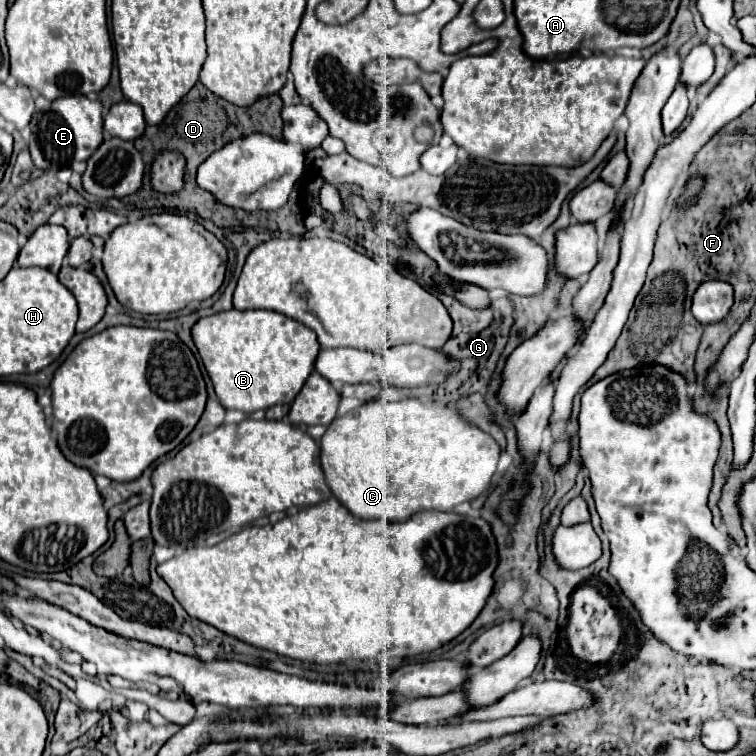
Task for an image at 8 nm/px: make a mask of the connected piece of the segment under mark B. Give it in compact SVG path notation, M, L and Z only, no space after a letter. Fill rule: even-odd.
M232 308L200 318L192 326L192 340L220 404L244 414L260 408L266 410L276 404L292 404L314 370L314 362L320 352L316 334L308 326L272 310Z

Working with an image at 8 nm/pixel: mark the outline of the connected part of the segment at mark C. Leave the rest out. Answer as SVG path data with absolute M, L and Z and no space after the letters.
M406 398L406 400L400 400L400 402L382 402L382 400L366 402L366 404L350 410L348 414L334 418L332 424L326 428L324 436L320 438L320 464L322 464L322 470L324 470L326 484L330 486L332 494L338 498L338 502L350 510L350 514L354 514L358 518L364 518L364 520L384 518L384 520L392 520L392 522L402 522L402 520L408 520L414 512L422 512L422 510L442 510L444 512L444 510L452 510L460 502L474 500L476 496L480 496L488 488L488 484L490 484L490 480L496 472L498 456L500 456L500 448L492 440L492 436L488 436L486 432L482 432L476 426L470 426L454 410L436 408L434 404L422 404L416 398Z

